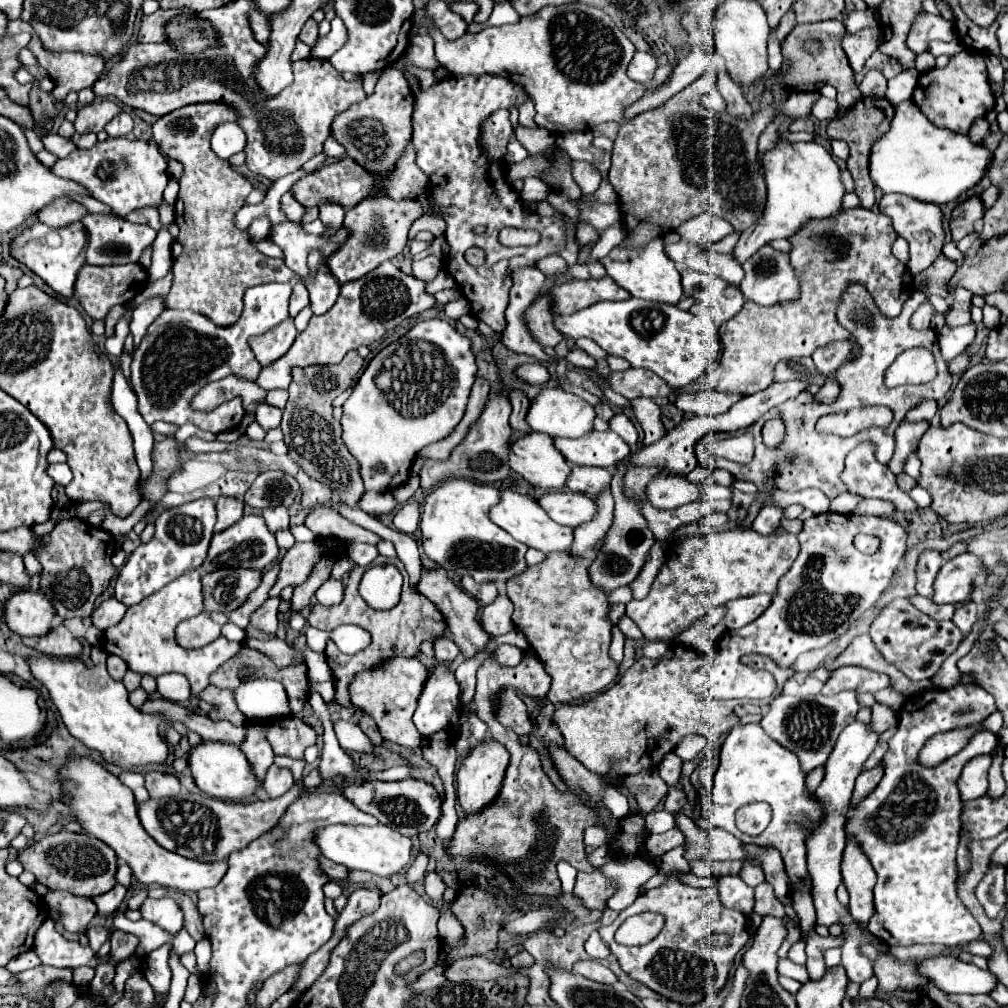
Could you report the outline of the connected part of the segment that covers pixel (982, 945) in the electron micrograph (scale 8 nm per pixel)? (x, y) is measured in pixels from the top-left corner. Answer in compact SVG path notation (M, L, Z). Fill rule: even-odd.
M977 940L977 942L971 942L971 944L965 948L965 952L979 954L979 956L983 956L983 958L989 958L989 956L993 954L993 948L989 948L989 944L987 944L987 942Z

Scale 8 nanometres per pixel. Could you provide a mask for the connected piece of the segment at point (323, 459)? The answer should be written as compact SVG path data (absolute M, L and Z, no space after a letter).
M349 352L337 366L309 366L303 370L295 368L293 382L289 386L289 400L281 420L285 444L293 460L305 472L309 472L309 476L331 488L333 502L347 506L357 506L365 488L359 476L359 464L341 440L341 422L333 418L333 400L353 384L353 380L361 374L363 364L365 360L357 352Z

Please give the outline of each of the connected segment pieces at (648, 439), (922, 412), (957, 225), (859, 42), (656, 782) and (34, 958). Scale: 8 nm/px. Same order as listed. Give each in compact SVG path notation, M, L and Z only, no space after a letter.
M651 398L633 400L633 412L635 412L635 416L637 416L637 420L645 432L643 446L653 444L667 434L663 422L661 422L661 408Z
M925 400L919 408L909 410L909 412L905 414L905 420L909 420L909 422L921 422L921 420L931 422L931 418L935 416L935 412L937 412L935 400Z
M971 198L971 200L963 202L963 204L959 204L953 210L953 216L951 216L953 238L961 240L967 234L973 234L975 232L975 222L981 220L983 214L985 214L985 206L983 206L981 198Z
M863 28L855 34L847 34L843 38L843 50L849 58L853 72L861 72L867 58L879 48L881 44L881 30L879 28Z
M653 768L653 772L639 772L637 776L627 778L623 782L623 786L635 796L639 814L643 814L643 816L653 812L655 806L659 804L659 800L665 798L665 794L669 790L667 784L661 780L657 768Z
M29 949L21 952L21 954L17 955L17 958L13 958L13 960L7 964L7 968L9 968L13 973L19 973L21 971L34 968L40 964L41 961L39 957L32 949Z

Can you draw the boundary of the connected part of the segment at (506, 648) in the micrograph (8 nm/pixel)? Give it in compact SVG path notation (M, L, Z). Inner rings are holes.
M501 644L495 652L495 658L497 662L505 664L505 666L517 666L523 658L525 658L525 652L517 646L511 646L511 644Z

